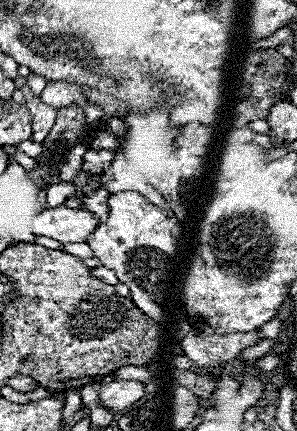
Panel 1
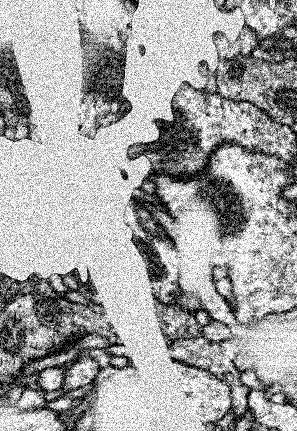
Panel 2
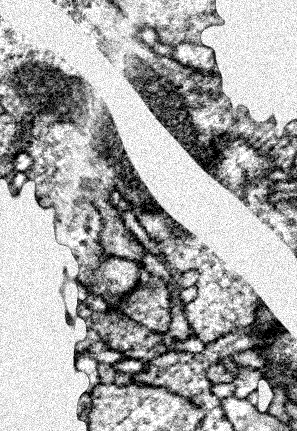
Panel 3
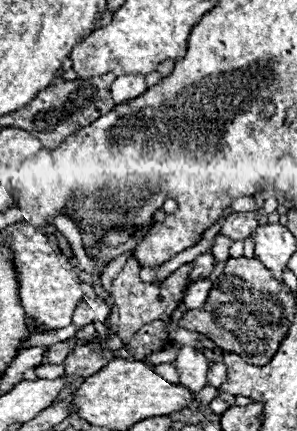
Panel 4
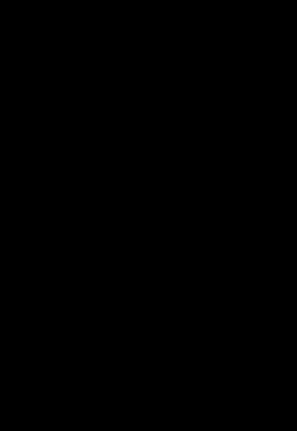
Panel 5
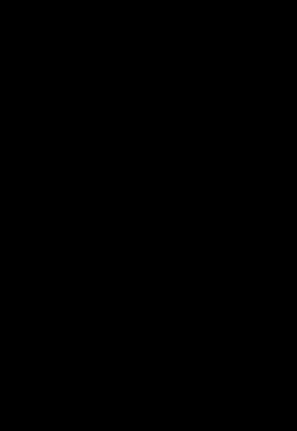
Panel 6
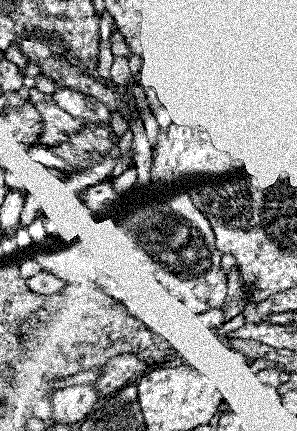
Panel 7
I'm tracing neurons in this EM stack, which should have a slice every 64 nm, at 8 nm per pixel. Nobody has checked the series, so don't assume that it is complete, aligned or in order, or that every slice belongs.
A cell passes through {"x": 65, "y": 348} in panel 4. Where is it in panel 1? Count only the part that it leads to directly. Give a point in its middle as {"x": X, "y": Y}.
{"x": 205, "y": 351}

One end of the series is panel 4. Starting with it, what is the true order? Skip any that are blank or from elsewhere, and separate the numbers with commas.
4, 3, 2, 1, 7

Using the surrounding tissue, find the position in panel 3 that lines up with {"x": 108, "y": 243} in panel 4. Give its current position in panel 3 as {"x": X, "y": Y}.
{"x": 175, "y": 238}

